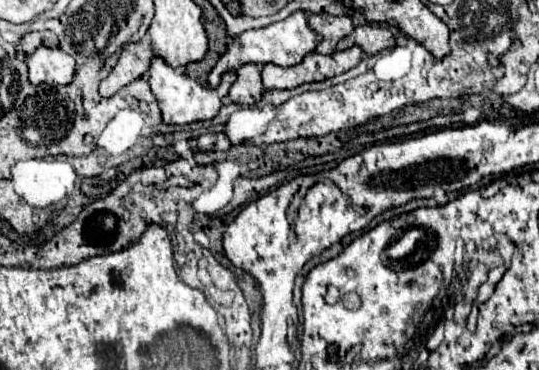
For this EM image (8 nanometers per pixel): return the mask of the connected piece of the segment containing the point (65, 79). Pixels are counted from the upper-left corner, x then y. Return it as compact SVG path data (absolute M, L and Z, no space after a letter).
M38 47L28 59L30 83L40 85L68 85L74 79L74 59L62 49Z

